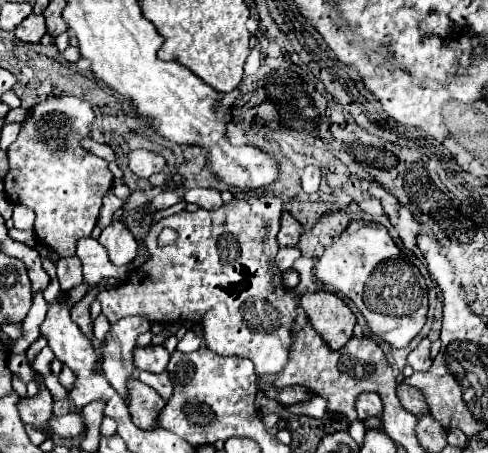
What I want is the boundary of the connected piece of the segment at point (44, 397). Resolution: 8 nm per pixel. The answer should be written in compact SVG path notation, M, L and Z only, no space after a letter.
M35 372L35 383L39 387L39 393L35 397L21 397L17 404L21 421L27 425L35 425L41 427L47 423L47 419L51 417L51 409L53 409L53 397L47 391L41 375Z

